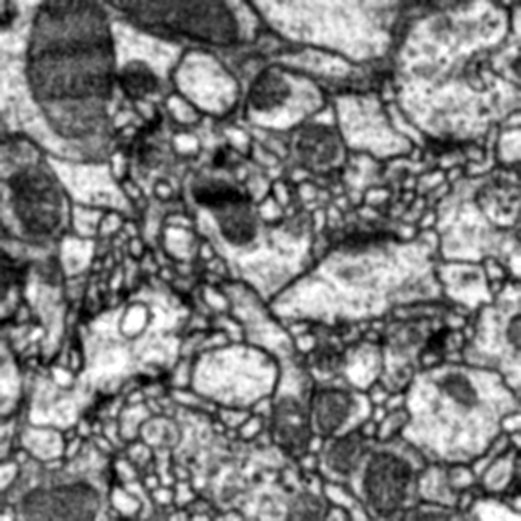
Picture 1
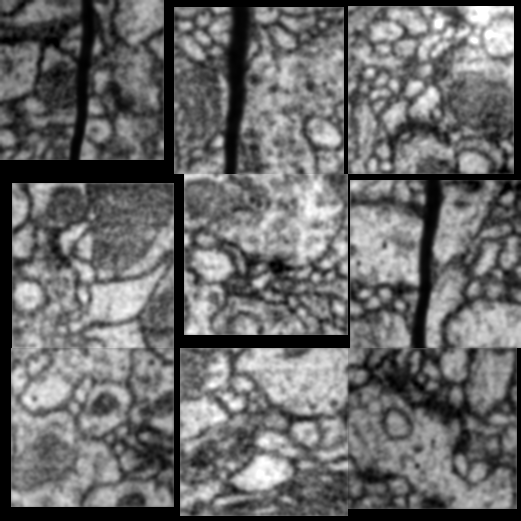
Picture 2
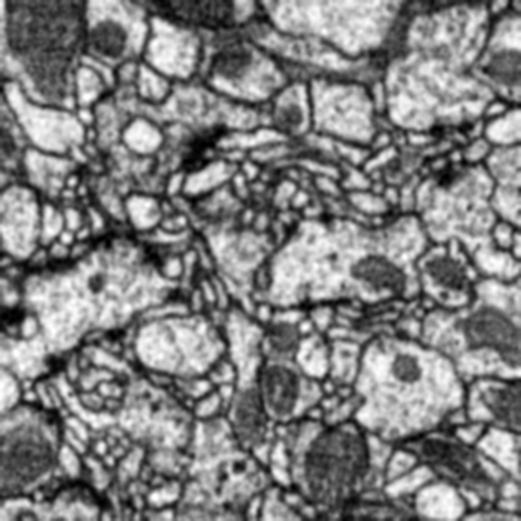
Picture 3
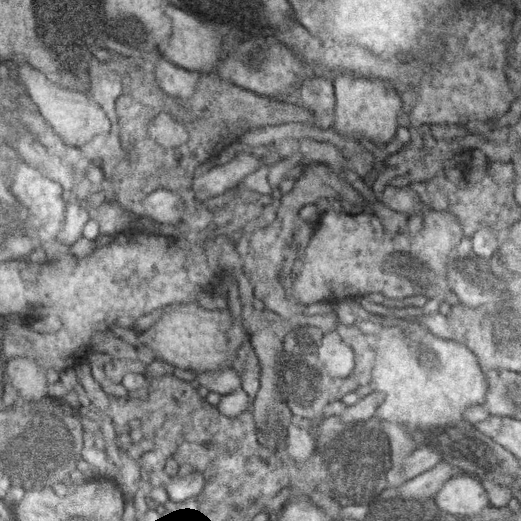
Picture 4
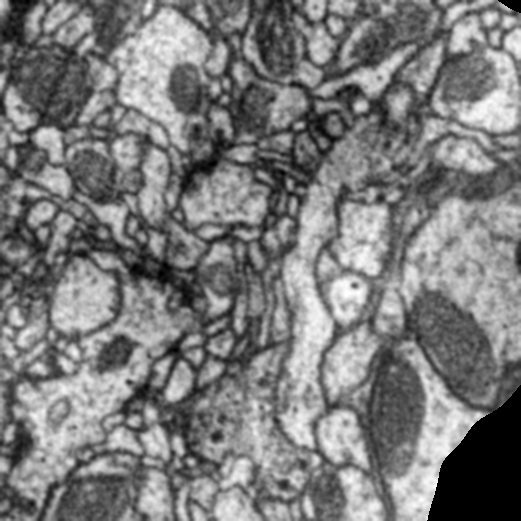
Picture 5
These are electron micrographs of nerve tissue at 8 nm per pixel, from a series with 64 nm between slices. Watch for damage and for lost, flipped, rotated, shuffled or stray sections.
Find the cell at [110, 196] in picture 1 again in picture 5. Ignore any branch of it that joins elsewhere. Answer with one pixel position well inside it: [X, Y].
[237, 520]

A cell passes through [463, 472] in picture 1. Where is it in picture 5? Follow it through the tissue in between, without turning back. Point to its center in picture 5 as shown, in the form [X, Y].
[71, 33]

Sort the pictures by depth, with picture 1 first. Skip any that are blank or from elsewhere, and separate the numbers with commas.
1, 2, 3, 4, 5

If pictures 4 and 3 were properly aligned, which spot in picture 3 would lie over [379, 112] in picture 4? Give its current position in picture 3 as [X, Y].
[354, 118]

